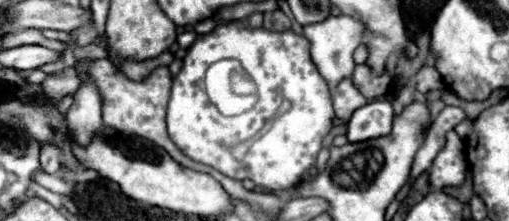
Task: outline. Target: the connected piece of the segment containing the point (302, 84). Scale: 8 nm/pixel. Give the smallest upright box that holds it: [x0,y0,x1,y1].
[167,22,333,192]

